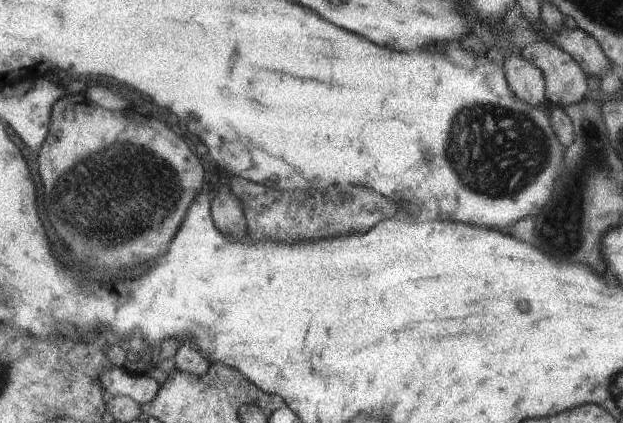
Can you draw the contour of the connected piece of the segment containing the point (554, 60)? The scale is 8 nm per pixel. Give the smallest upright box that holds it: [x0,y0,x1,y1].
[523,41,589,108]

